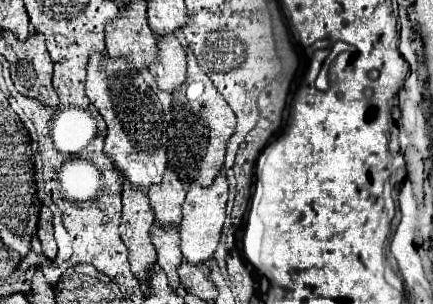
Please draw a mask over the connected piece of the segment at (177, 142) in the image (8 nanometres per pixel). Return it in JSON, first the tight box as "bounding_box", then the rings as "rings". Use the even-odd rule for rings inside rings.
{"bounding_box":[168,48,236,184],"rings":[[[186,48],[188,58],[188,74],[184,86],[174,92],[174,120],[168,126],[168,164],[184,184],[200,182],[212,184],[216,172],[220,172],[224,164],[224,150],[226,142],[236,128],[236,116],[232,108],[226,104],[222,94],[216,90],[212,80],[202,72],[196,64],[196,58],[190,48]]]}

